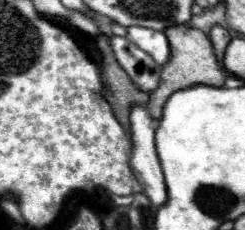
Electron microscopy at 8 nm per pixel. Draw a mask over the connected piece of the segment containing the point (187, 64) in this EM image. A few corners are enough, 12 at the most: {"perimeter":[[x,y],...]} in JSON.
{"perimeter":[[191,25],[165,29],[171,57],[147,109],[155,121],[171,91],[221,87],[227,71]]}

